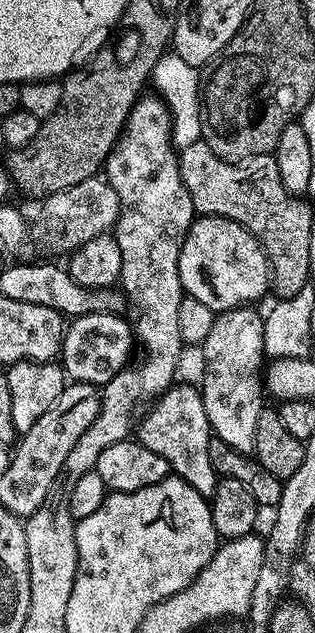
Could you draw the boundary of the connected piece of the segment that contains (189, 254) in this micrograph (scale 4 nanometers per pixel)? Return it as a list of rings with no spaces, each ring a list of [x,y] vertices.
[[[194,217],[179,252],[179,280],[188,297],[207,304],[215,312],[234,310],[236,306],[257,304],[271,290],[269,258],[259,240],[229,218]]]

